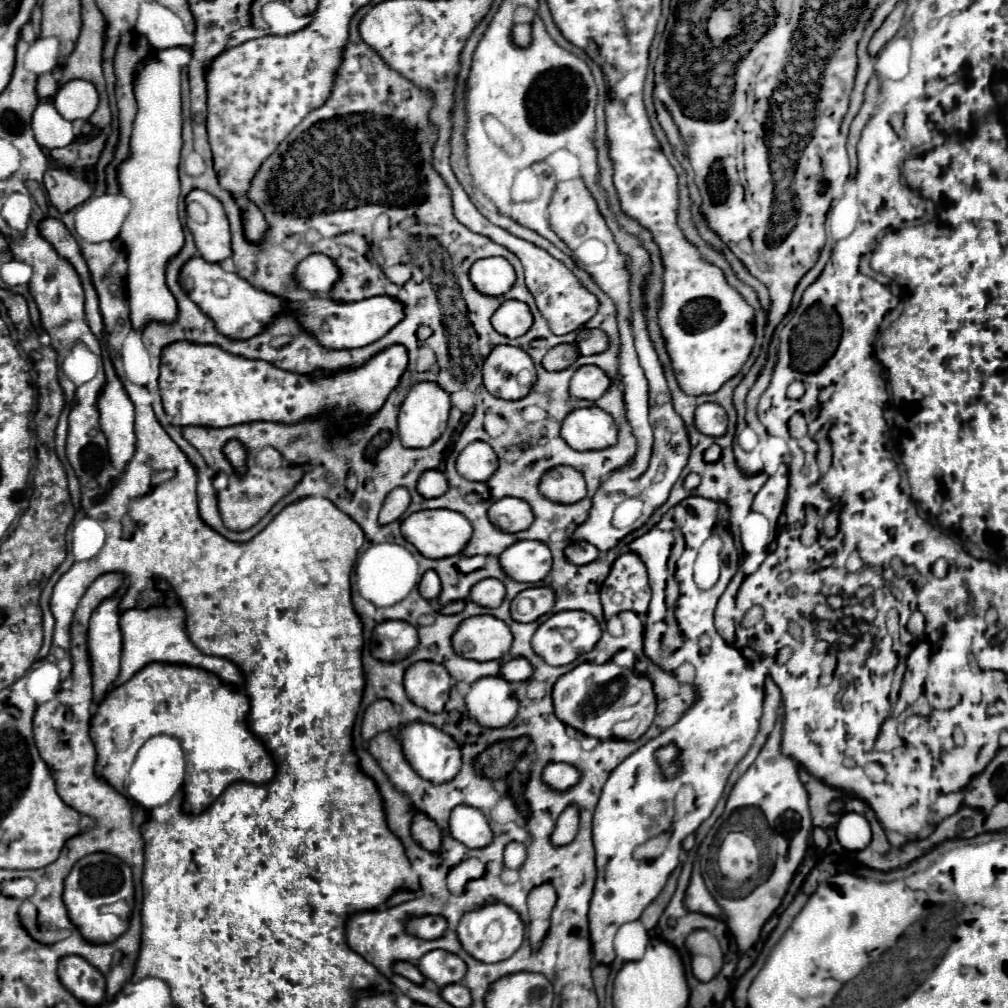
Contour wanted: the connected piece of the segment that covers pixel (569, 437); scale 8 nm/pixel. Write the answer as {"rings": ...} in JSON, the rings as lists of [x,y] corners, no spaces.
{"rings":[[[574,409],[562,423],[560,435],[576,451],[600,451],[616,445],[618,427],[614,419],[598,409]]]}

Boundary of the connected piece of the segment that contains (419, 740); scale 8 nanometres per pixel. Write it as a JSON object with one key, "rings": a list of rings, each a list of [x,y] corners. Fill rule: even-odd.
{"rings":[[[410,723],[410,725],[404,725],[396,731],[400,743],[402,743],[402,749],[404,749],[404,755],[408,759],[408,763],[412,765],[412,769],[426,781],[432,781],[432,783],[446,783],[450,779],[454,779],[460,771],[460,765],[462,765],[462,755],[460,755],[460,745],[444,731],[436,729],[434,725],[428,725],[428,723]]]}

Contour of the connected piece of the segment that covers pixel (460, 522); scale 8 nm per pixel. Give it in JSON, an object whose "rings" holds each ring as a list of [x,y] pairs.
{"rings":[[[434,509],[434,511],[418,511],[412,513],[404,523],[402,523],[402,533],[404,537],[428,559],[442,559],[442,557],[452,557],[458,555],[466,543],[472,537],[472,525],[470,521],[450,509]]]}

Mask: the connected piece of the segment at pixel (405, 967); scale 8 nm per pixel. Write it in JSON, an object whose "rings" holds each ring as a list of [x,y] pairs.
{"rings":[[[400,961],[400,963],[396,963],[396,965],[394,965],[394,971],[396,971],[396,973],[400,973],[402,977],[406,977],[408,981],[416,983],[416,985],[424,985],[424,981],[426,981],[426,977],[418,971],[418,967],[416,967],[414,963]]]}

